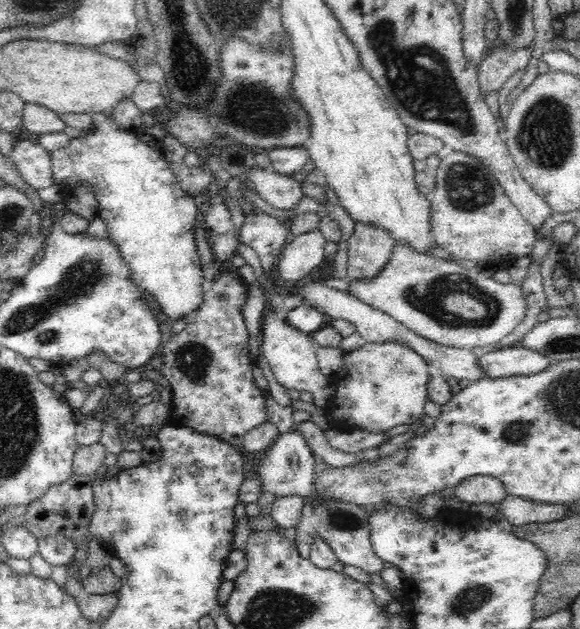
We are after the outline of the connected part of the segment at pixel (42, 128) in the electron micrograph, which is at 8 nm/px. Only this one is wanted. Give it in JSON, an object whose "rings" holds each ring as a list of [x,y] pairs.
{"rings":[[[27,103],[22,112],[22,132],[36,133],[43,137],[46,133],[68,131],[67,125],[52,111],[41,105]]]}

